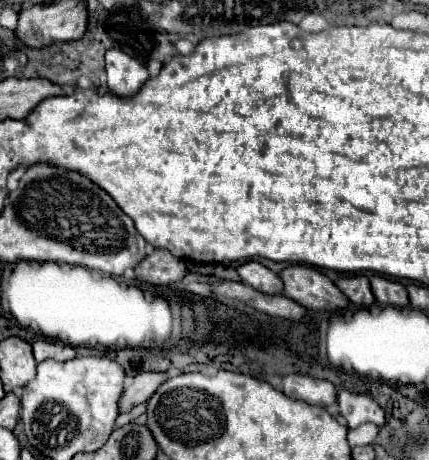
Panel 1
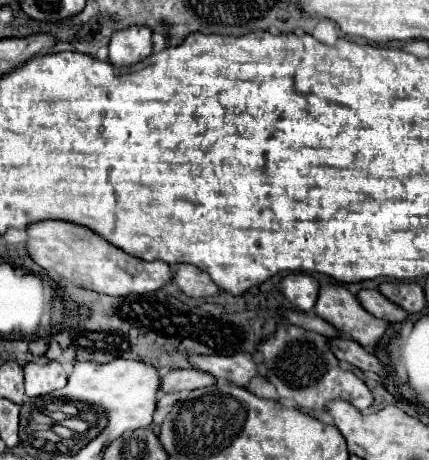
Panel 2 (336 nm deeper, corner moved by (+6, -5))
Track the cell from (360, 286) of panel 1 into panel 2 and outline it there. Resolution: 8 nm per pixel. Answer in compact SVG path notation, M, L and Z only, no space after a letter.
M362 289L358 295L358 301L360 305L372 313L374 317L382 319L382 321L388 321L388 323L400 323L406 319L406 311L394 303L390 303L384 295L380 295L376 289Z

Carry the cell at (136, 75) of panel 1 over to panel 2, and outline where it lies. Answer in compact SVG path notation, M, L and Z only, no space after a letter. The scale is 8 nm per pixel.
M128 27L112 35L108 45L108 63L114 67L132 67L152 53L152 31L148 27Z

